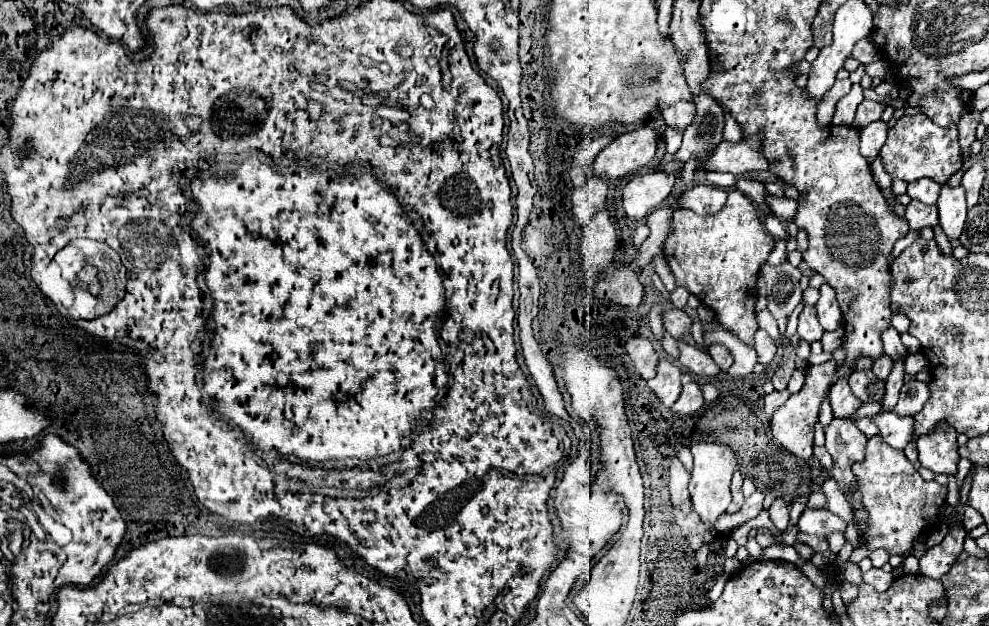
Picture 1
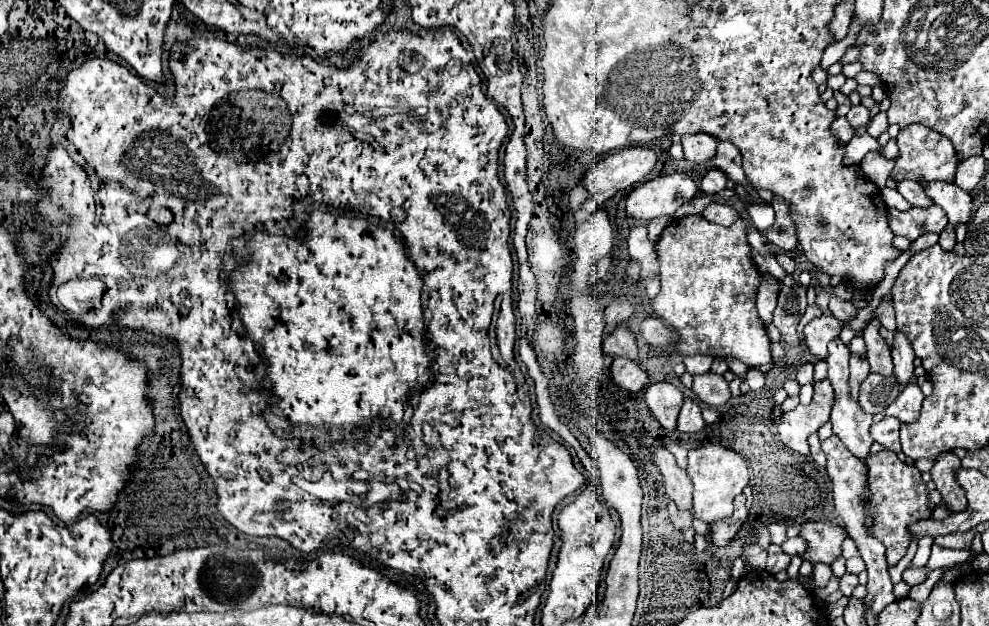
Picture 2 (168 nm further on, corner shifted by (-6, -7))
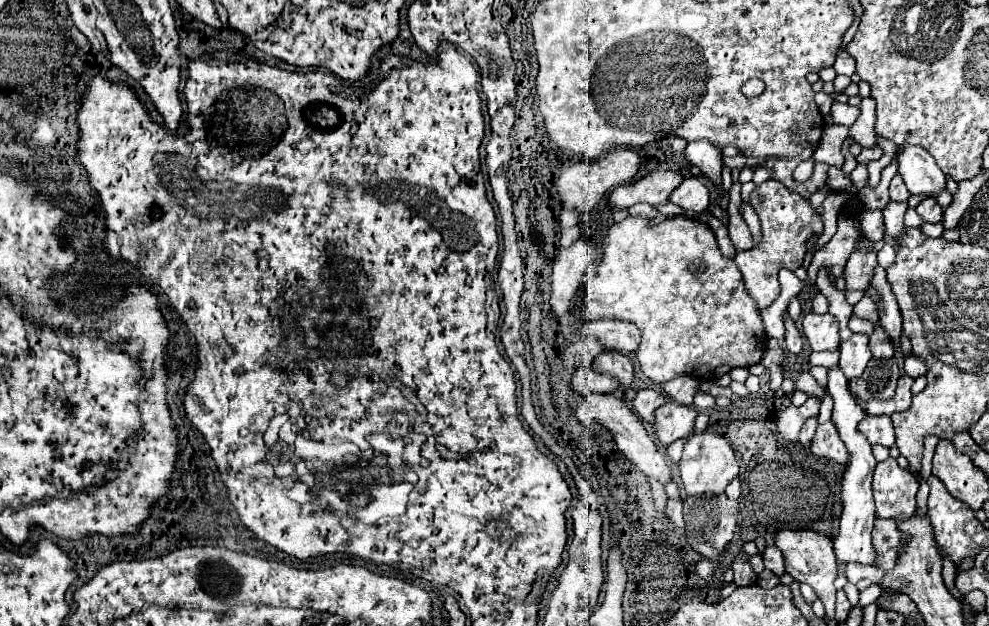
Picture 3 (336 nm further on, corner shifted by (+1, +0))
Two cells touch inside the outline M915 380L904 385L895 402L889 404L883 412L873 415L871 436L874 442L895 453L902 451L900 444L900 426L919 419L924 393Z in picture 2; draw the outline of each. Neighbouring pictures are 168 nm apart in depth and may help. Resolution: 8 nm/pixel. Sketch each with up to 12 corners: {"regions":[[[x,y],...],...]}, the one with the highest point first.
{"regions":[[[915,380],[873,421],[919,419],[924,393]],[[895,417],[871,426],[874,442],[895,453],[902,451],[900,426]]]}

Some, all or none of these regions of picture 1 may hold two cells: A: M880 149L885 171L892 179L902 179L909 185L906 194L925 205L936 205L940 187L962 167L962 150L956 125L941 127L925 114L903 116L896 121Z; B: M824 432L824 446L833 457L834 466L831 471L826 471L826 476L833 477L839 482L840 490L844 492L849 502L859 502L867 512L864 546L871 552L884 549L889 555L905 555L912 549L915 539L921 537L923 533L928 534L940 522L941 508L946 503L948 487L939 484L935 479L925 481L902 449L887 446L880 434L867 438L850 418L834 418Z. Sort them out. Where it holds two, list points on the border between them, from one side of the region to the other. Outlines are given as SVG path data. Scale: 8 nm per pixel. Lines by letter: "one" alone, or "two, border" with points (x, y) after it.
A: two, border (909, 184), (918, 178), (927, 177), (932, 178), (941, 186)
B: two, border (868, 438), (863, 458), (851, 467), (854, 481), (843, 491)

